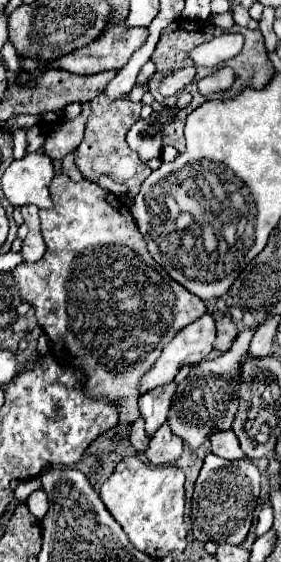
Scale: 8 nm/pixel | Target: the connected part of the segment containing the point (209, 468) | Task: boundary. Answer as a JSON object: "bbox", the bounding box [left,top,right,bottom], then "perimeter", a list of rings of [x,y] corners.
{"bbox":[192,453,260,545],"perimeter":[[[208,453],[202,465],[202,471],[198,475],[196,481],[196,489],[194,489],[194,509],[192,509],[192,531],[194,537],[202,543],[214,541],[216,545],[222,543],[230,543],[230,545],[240,545],[252,525],[252,513],[256,507],[260,495],[260,471],[258,467],[250,461],[250,459],[220,459],[214,453]]]}

